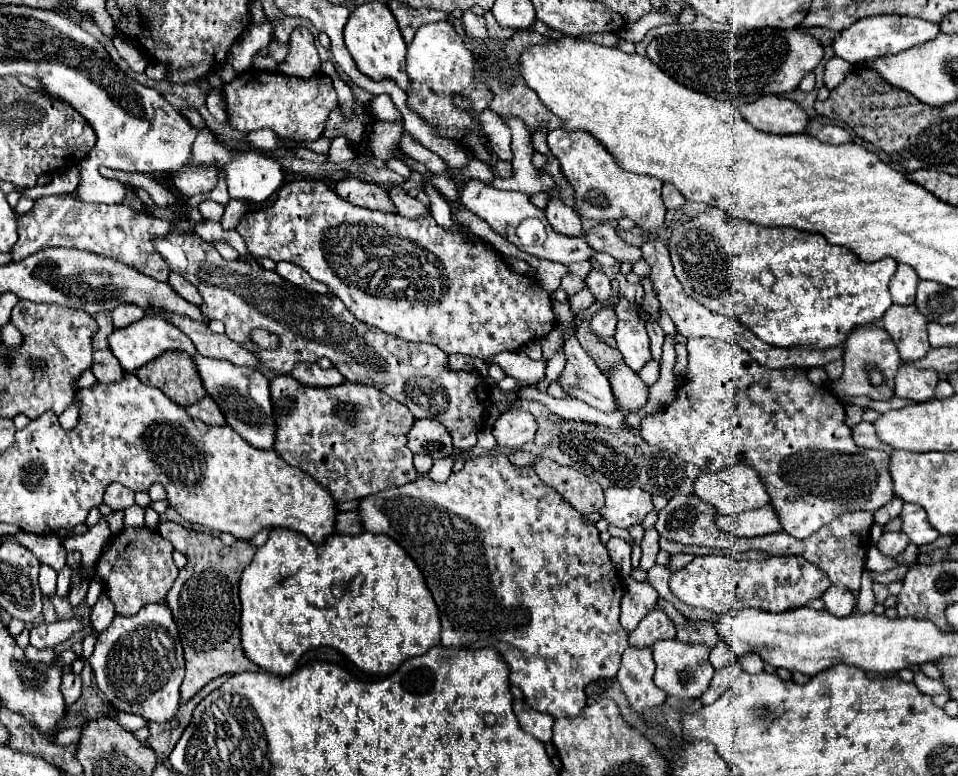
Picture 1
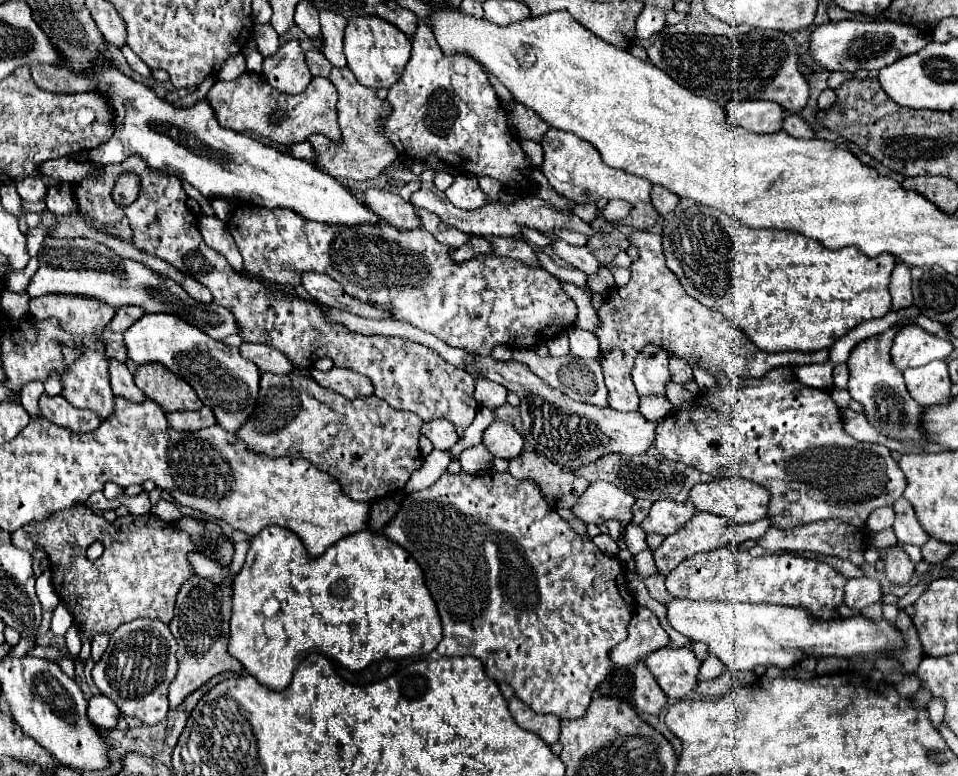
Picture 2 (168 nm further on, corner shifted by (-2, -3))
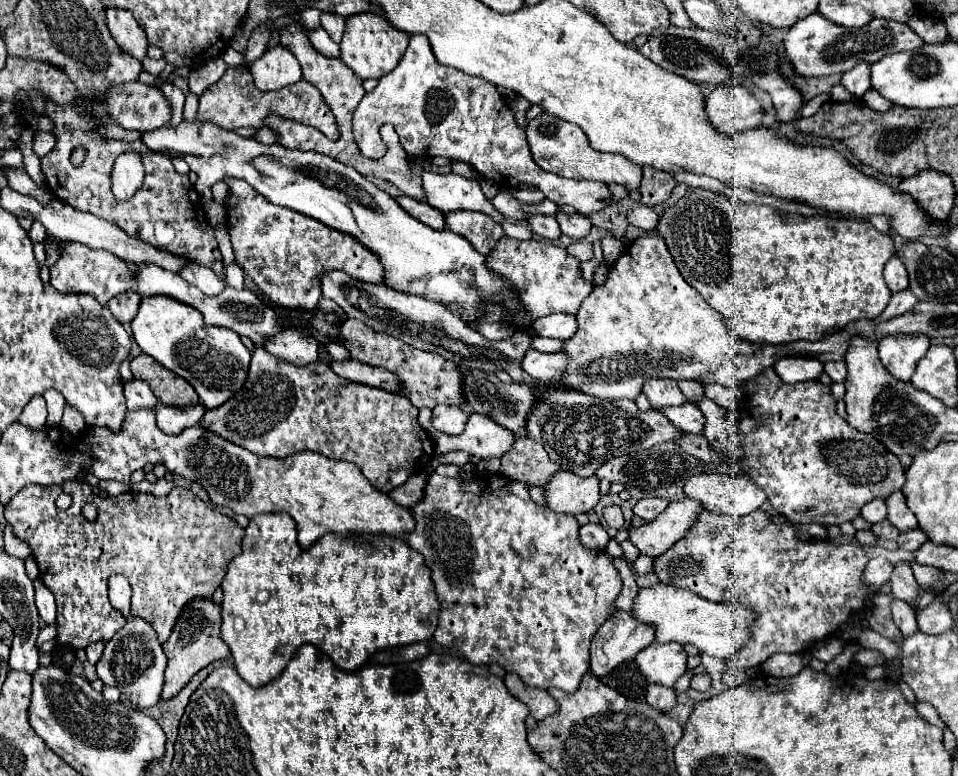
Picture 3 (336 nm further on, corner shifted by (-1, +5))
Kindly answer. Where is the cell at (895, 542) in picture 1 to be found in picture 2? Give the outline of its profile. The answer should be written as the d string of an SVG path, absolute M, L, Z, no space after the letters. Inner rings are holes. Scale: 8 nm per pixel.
M892 545L886 555L884 555L884 571L886 577L894 583L894 585L906 585L910 581L910 577L914 575L914 563L910 561L910 557L900 549L900 545Z

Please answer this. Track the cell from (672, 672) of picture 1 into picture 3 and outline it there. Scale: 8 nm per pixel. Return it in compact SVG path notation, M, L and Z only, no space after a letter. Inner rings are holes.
M651 643L637 655L637 665L649 683L673 687L687 671L687 653L679 643Z

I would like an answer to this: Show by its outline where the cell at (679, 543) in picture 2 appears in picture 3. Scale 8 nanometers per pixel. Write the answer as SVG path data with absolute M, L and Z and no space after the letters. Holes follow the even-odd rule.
M689 497L673 501L653 521L641 527L629 527L627 529L629 539L643 555L657 557L659 553L665 553L669 545L673 545L683 537L685 529L693 525L693 519L697 519L701 511L703 511L701 505L697 505L697 501Z

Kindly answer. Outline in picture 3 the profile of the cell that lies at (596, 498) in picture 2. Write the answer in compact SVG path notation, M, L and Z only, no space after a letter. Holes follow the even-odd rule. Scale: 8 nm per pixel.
M557 471L545 485L545 507L559 513L587 513L599 501L599 483L569 471Z

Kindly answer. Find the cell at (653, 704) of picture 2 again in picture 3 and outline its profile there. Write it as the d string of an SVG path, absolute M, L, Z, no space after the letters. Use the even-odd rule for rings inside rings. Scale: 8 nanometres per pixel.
M651 683L647 687L645 699L653 709L659 709L663 713L671 711L675 707L675 703L677 703L677 695L675 695L673 687L663 687L663 685L655 685L655 683Z

